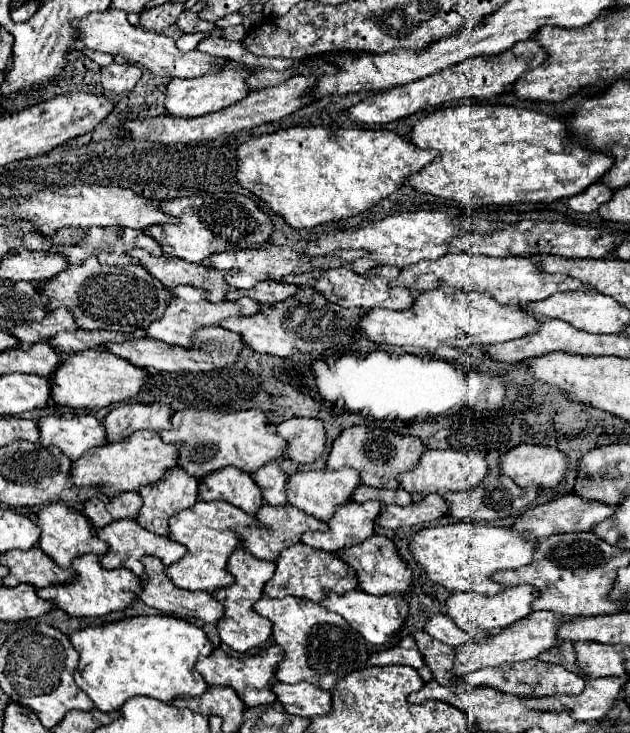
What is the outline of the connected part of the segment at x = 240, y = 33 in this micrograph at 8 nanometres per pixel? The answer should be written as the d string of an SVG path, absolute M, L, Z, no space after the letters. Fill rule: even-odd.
M243 25L229 26L223 29L223 38L228 40L243 40L247 35L247 30Z

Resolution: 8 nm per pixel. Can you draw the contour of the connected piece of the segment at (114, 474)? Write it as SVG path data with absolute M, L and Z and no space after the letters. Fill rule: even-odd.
M139 430L127 436L127 440L123 442L105 444L99 448L91 448L91 452L85 452L79 460L73 462L71 482L75 486L99 488L105 496L137 492L141 486L161 480L165 470L173 466L177 466L177 448L173 444L165 444L157 432Z

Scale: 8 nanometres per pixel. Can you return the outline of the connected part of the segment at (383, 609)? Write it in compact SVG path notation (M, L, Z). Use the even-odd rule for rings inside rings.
M351 590L351 592L345 592L343 596L335 594L335 592L327 592L327 596L319 602L321 606L329 608L331 612L343 616L351 628L355 628L367 642L375 644L375 646L385 646L393 634L397 634L407 618L407 600L399 594L383 594L383 596L371 596L367 592L361 592L361 590Z

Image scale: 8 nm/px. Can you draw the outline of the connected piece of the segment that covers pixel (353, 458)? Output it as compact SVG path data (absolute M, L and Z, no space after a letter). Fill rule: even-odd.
M351 426L343 430L331 446L327 466L337 470L349 466L359 472L361 482L373 488L397 488L397 474L413 468L419 456L425 452L425 446L415 436L399 436L387 430L371 430L367 426Z

